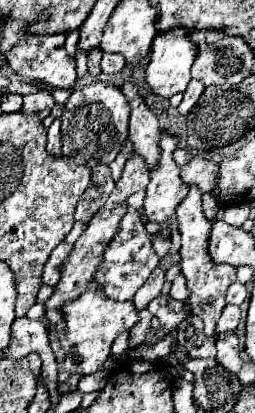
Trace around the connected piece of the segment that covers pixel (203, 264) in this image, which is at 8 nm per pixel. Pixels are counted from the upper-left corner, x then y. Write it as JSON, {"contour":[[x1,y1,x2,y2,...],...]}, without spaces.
{"contour":[[190,186,190,192,186,200,178,206,178,230,182,236,182,248,180,248,180,266,182,274,186,276,188,290,192,292,186,300,188,310,204,320,204,334,214,336,214,326,220,318,222,308,226,306,226,288,236,282,236,270,232,266,220,266,216,270,216,264,208,256,208,234,210,234,210,220,202,214,202,192,196,186]]}

